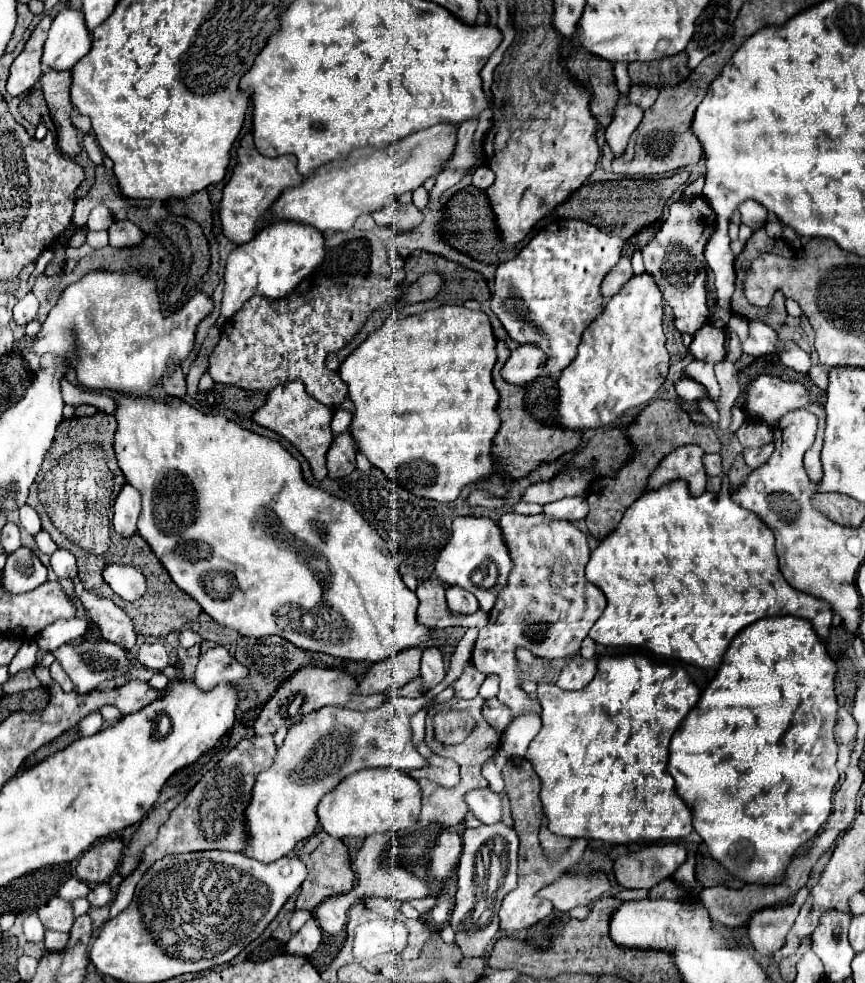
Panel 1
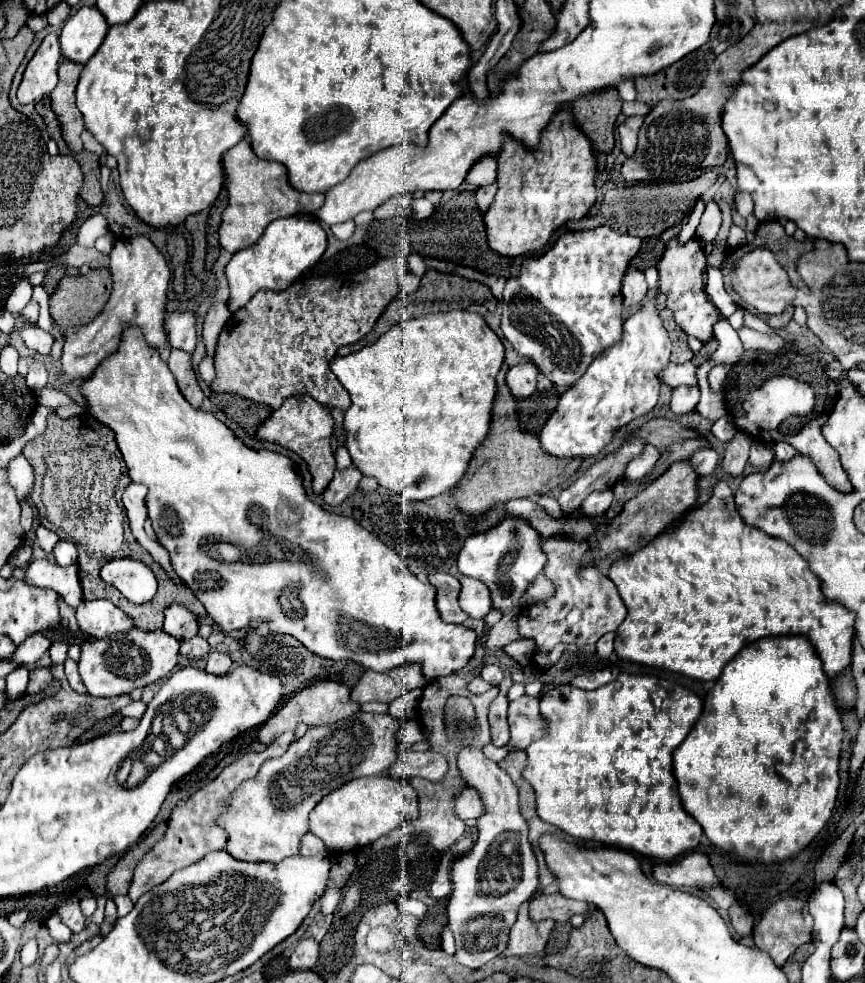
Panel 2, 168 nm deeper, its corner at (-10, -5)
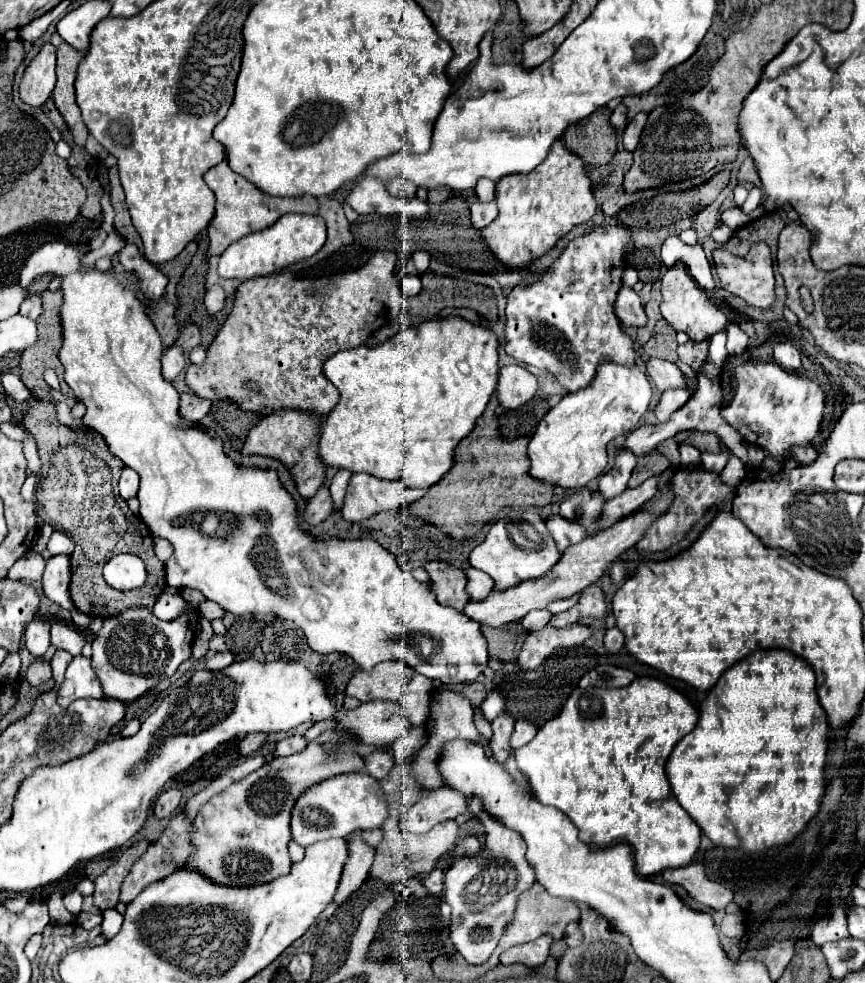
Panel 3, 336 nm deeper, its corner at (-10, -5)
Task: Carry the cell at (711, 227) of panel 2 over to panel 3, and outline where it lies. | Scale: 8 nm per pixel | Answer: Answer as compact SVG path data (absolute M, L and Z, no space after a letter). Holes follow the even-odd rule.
M728 208L728 210L724 210L722 212L722 222L724 224L728 224L732 230L738 230L738 228L742 228L746 222L748 222L750 218L748 218L748 214L744 214L742 212L742 208Z

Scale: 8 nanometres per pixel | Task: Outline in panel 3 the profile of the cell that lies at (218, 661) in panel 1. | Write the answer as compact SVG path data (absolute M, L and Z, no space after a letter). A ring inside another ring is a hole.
M218 652L218 654L210 654L206 658L206 668L216 672L216 670L224 670L232 662L234 662L234 654L232 652Z

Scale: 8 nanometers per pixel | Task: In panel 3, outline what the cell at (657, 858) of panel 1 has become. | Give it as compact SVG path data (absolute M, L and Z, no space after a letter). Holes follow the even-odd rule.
M698 862L684 866L684 868L664 870L662 876L668 884L682 886L686 892L690 892L690 896L696 902L700 902L712 910L724 910L732 902L732 890L708 880L704 874L704 868Z

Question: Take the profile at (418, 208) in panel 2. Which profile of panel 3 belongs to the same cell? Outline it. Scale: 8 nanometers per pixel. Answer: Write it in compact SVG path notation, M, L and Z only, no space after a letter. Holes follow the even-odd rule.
M376 176L360 178L350 190L346 202L358 214L402 214L410 218L422 218L428 210L428 202L420 202L418 198L394 198L386 190L386 184Z

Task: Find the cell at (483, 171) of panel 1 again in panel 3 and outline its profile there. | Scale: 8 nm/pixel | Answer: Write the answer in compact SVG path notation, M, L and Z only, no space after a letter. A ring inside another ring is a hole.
M474 202L470 204L470 220L476 230L486 228L498 216L498 208L494 202Z

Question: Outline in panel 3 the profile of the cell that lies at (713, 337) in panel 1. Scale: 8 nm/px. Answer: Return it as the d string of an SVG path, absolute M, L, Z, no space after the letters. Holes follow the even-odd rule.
M688 340L686 344L678 346L678 358L682 362L686 362L690 368L694 368L696 372L702 368L706 356L708 356L708 342L692 342L692 340Z

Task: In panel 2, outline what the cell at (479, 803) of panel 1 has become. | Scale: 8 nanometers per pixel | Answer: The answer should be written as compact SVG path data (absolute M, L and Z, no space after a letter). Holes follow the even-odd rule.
M464 788L458 794L458 800L456 800L456 814L462 820L480 818L484 814L484 804L480 800L480 794L478 792L472 792L472 788Z

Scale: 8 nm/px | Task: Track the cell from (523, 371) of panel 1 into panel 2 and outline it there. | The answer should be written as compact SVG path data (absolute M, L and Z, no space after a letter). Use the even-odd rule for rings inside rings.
M522 362L516 364L508 370L506 374L506 384L512 390L512 394L516 398L528 398L534 394L536 390L536 376L538 376L538 368L532 362Z

